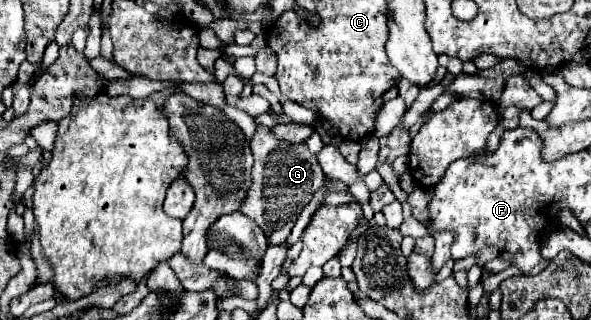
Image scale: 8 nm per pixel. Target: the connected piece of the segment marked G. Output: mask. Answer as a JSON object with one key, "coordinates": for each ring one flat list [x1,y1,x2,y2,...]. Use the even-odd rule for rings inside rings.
{"coordinates":[[257,126,251,140,251,152,255,158,251,168,253,184,241,202,241,214,249,216,265,232,265,236,269,236,269,246,279,246,287,240,313,192,327,182,327,176,321,172,315,156,305,146,297,148,297,144,281,142,265,126]]}

